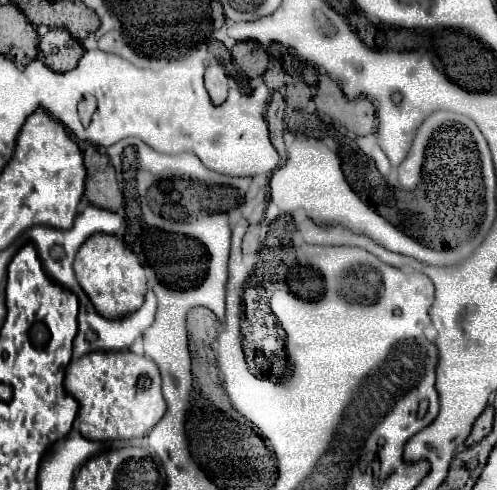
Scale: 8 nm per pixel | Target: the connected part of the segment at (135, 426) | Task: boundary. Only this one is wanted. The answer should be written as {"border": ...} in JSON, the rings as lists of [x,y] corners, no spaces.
{"border":[[[130,350],[124,352],[90,352],[80,360],[71,361],[64,375],[64,390],[74,396],[80,404],[78,410],[78,430],[86,440],[130,440],[146,436],[154,424],[164,416],[166,402],[160,392],[160,372],[158,366]]]}

